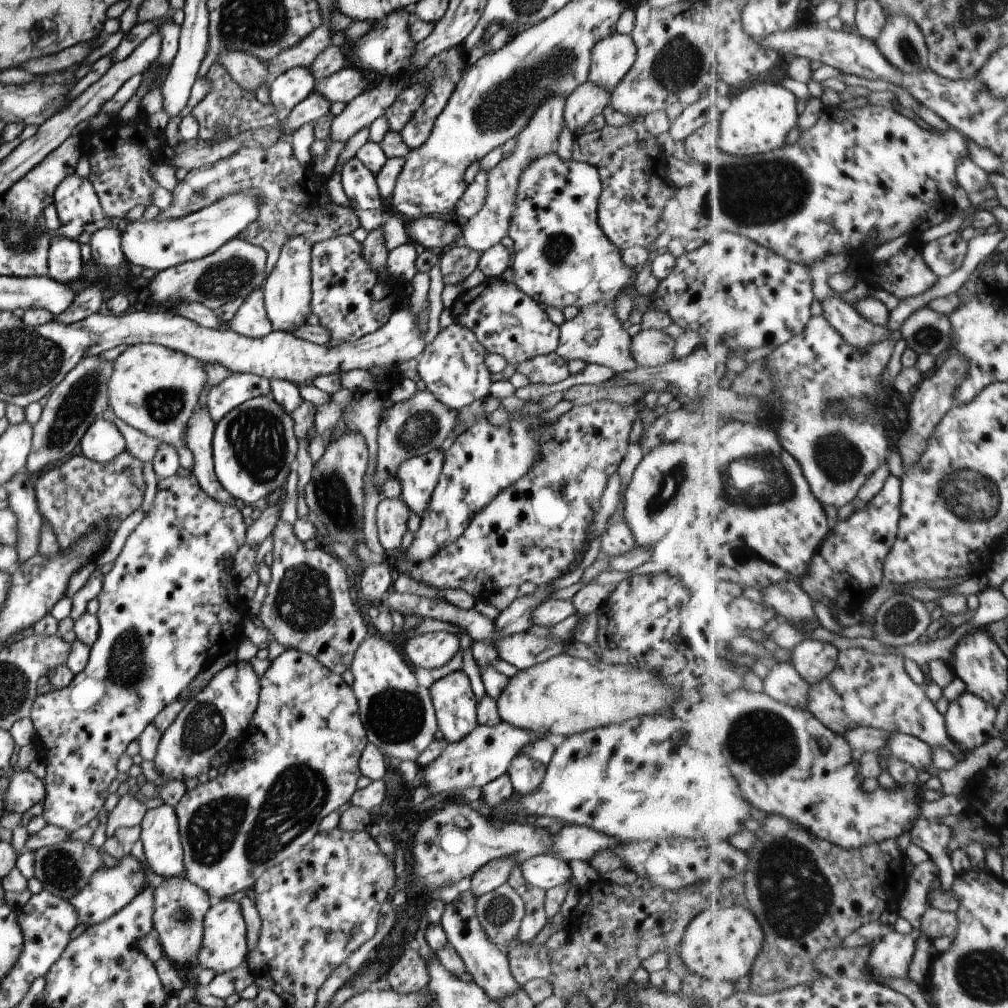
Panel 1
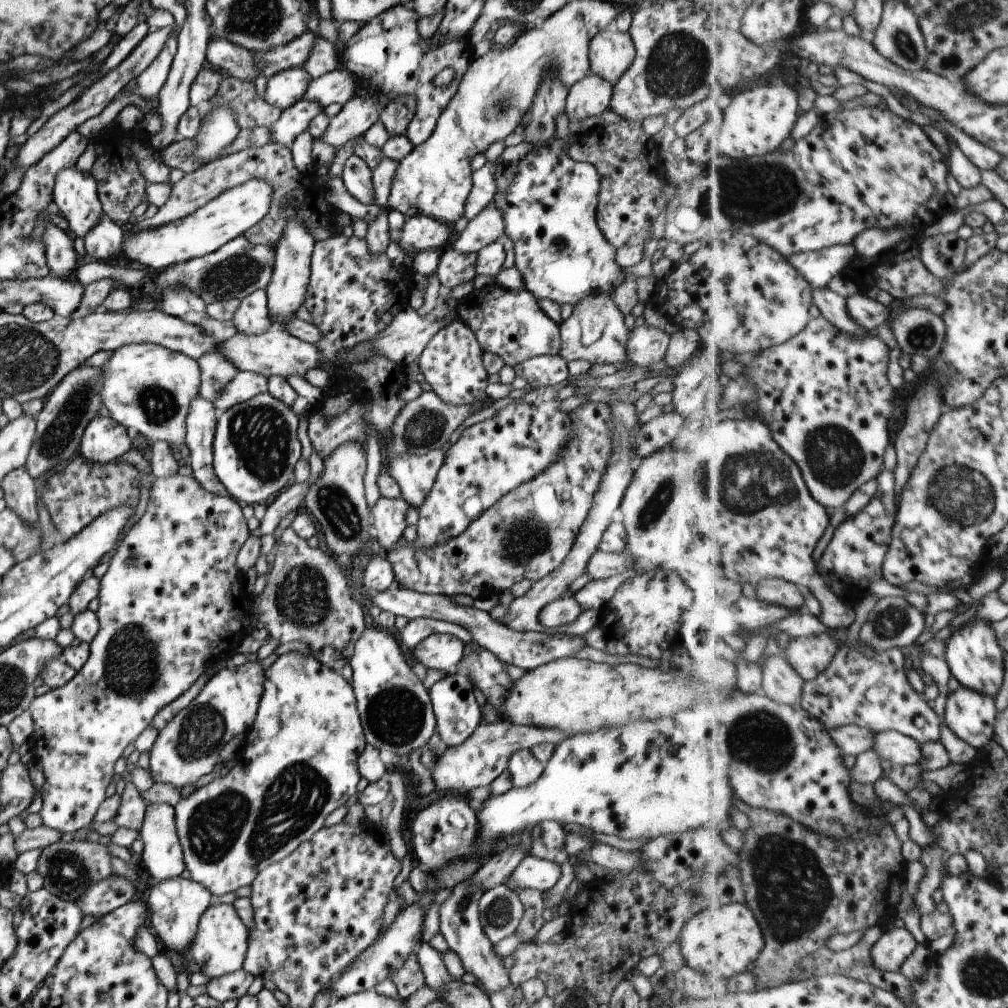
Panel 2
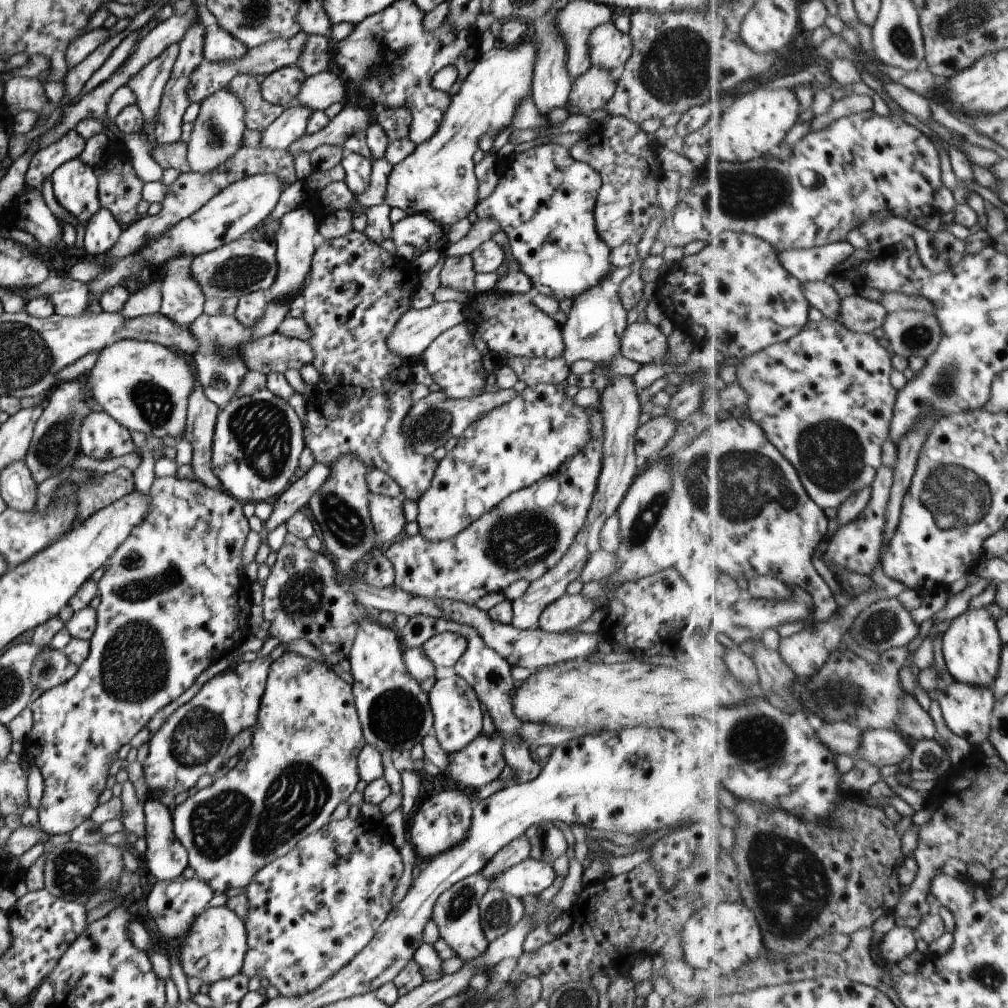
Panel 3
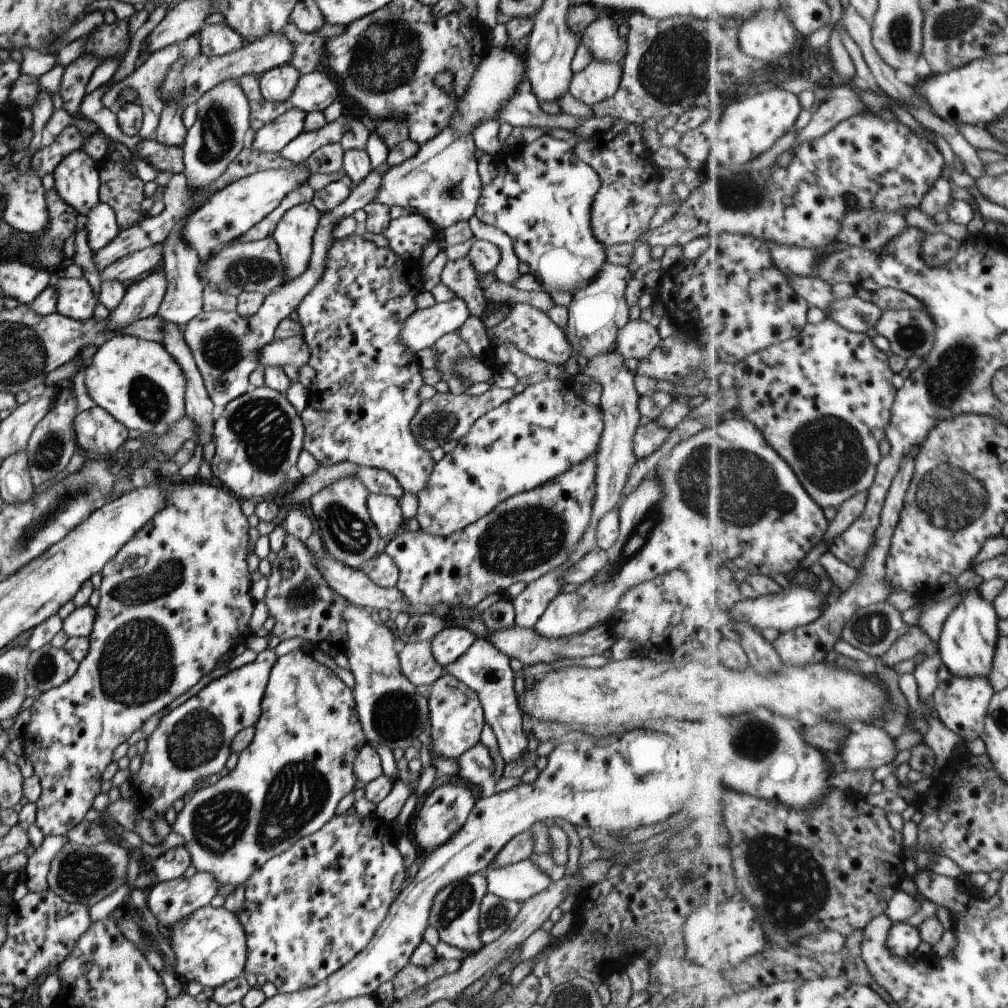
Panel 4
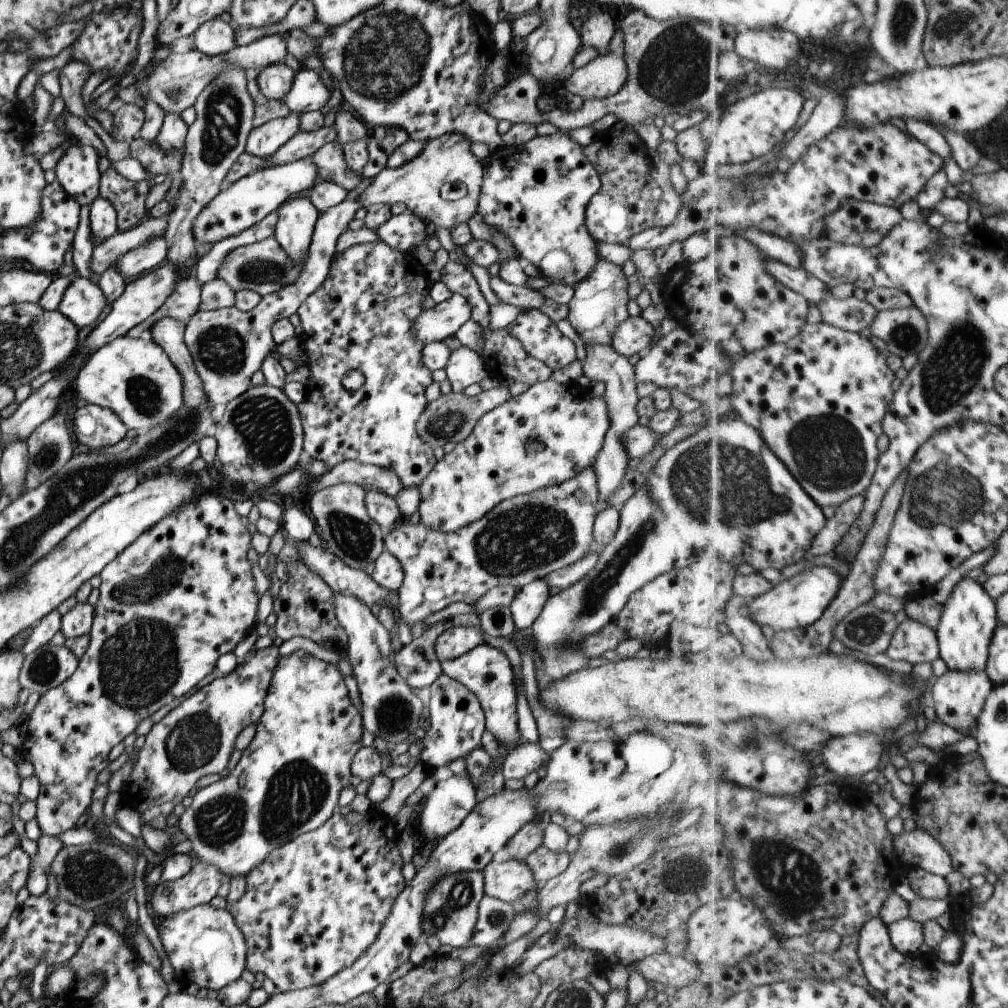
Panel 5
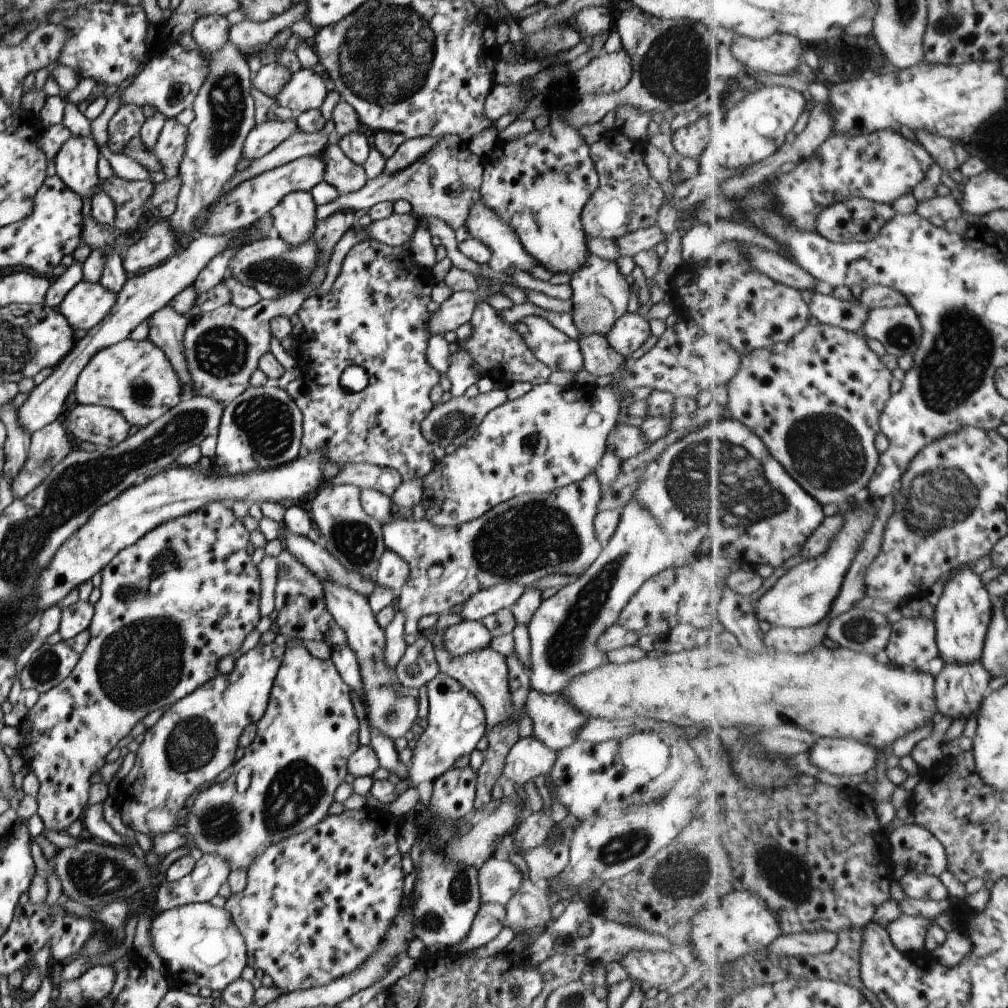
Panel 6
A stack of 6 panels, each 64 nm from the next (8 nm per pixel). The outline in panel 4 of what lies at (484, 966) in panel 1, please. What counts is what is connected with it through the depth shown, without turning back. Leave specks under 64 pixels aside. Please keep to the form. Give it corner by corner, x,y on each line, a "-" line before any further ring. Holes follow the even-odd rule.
477,872
448,884
438,892
432,902
428,924
438,930
441,941
454,948
461,948
462,952
468,952
471,955
484,948
484,944
480,942
479,906
487,890
488,882
485,873

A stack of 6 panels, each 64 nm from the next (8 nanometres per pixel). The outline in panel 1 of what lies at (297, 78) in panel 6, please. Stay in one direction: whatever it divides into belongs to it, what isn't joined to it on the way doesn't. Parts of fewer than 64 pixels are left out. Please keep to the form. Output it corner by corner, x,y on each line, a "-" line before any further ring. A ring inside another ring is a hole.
345,66
342,70
317,81
315,88
328,102
344,102
348,104
366,91
366,79
362,70
356,66

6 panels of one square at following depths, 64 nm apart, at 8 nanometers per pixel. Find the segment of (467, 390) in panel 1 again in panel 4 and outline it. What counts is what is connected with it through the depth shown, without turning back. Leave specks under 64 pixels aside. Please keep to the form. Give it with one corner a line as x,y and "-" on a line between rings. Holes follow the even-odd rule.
460,328
458,330
454,330
454,332
450,332
442,338
438,338
436,342
434,342
432,348
438,352
438,364
436,364
436,369
442,375
441,380
445,381
448,385
450,394
456,394
456,396
460,396
460,394
466,394
468,388
472,386
472,384
468,384
468,382
464,382
464,380
460,380
456,374
454,374
454,364
458,362
458,358
462,358
462,356
472,356
472,352
466,342
460,337

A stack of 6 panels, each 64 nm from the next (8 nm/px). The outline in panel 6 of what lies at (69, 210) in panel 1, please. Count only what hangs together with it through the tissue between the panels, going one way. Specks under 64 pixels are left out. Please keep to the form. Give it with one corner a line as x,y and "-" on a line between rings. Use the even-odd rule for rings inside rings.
71,136
54,158
58,178
81,200
90,200
100,189
101,180
97,173
100,156
92,138

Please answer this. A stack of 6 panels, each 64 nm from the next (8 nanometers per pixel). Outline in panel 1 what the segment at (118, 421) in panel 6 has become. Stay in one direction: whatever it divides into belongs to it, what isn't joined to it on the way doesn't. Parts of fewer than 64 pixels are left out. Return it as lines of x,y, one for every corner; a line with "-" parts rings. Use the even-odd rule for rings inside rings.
100,417
88,427
77,451
92,461
110,462
126,451
126,442
114,422

